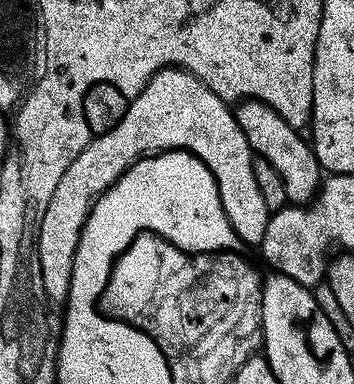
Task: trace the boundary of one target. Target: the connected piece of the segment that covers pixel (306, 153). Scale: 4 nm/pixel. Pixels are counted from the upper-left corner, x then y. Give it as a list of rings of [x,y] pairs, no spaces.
[[[244,100],[234,109],[237,118],[237,126],[241,126],[241,130],[245,134],[245,138],[249,142],[252,153],[261,158],[266,158],[277,170],[277,174],[281,174],[281,182],[285,182],[285,194],[288,201],[292,205],[307,206],[312,203],[316,193],[319,191],[321,183],[321,169],[319,160],[315,157],[315,150],[311,147],[306,139],[301,137],[300,129],[289,126],[289,122],[285,122],[285,118],[281,118],[281,114],[277,114],[267,104],[262,104],[260,100]]]

